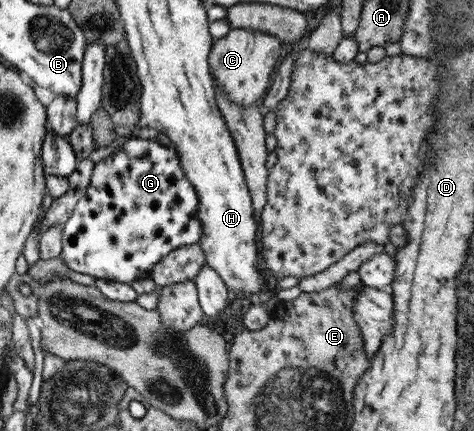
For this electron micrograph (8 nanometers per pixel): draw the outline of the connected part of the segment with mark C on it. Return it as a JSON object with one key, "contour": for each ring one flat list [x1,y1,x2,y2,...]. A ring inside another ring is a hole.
{"contour":[[231,29,226,35,211,43,207,62,214,86,220,86,227,98,236,105,259,105,271,82,275,66,286,49,280,39,264,34,263,31]]}

